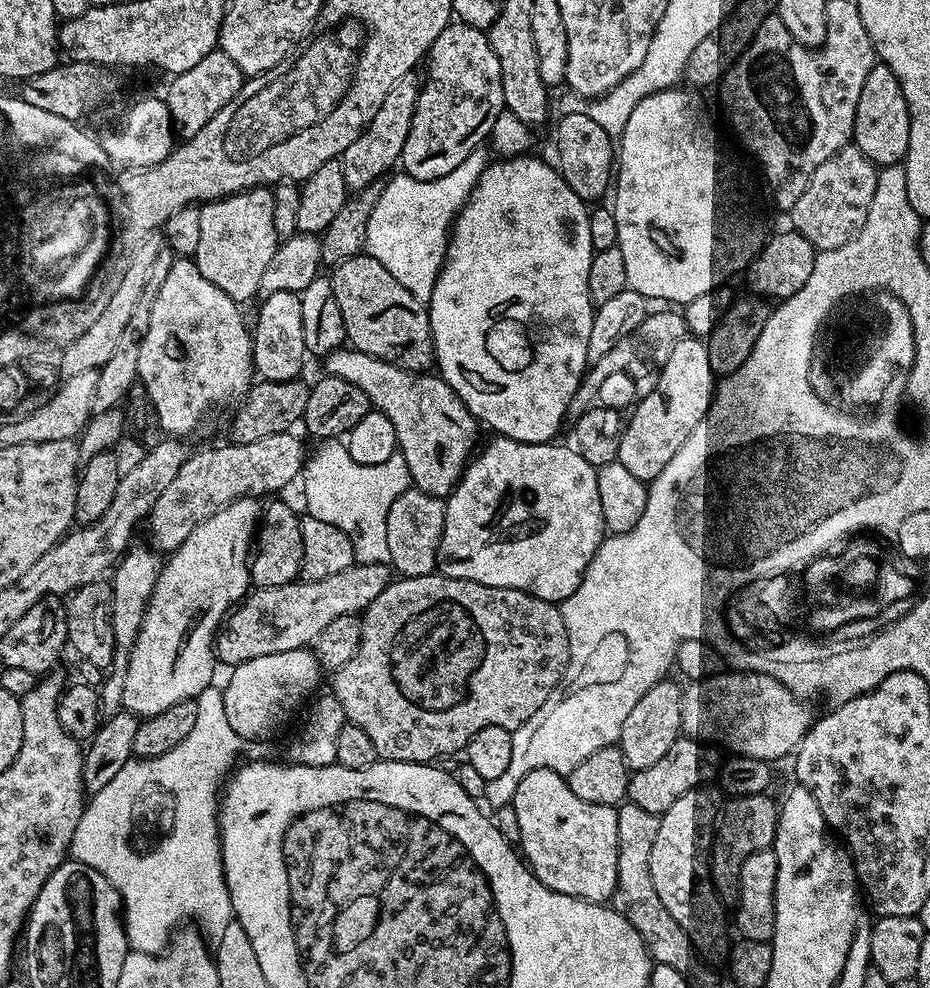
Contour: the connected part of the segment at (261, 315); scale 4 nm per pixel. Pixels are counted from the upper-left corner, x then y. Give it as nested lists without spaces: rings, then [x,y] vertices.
[[[278,290],[278,294],[270,294],[259,301],[260,309],[256,312],[256,328],[251,329],[252,333],[252,366],[255,375],[260,380],[270,382],[286,382],[287,380],[297,379],[301,375],[300,371],[304,368],[304,335],[302,334],[302,302],[300,293]]]

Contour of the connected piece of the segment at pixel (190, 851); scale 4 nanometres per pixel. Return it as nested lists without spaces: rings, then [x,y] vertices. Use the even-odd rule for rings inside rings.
[[[213,686],[202,690],[202,694],[196,697],[196,701],[198,702],[198,719],[194,722],[194,730],[190,730],[190,734],[186,734],[186,738],[182,738],[182,742],[178,742],[178,746],[174,746],[174,750],[166,750],[166,754],[128,760],[126,766],[122,766],[122,770],[118,770],[118,774],[111,779],[108,785],[102,786],[102,790],[91,793],[90,799],[85,803],[82,818],[78,822],[78,830],[74,830],[74,838],[70,849],[71,859],[98,870],[98,874],[105,876],[115,886],[116,893],[120,895],[122,915],[124,917],[124,931],[128,934],[128,946],[134,952],[157,953],[164,951],[168,947],[168,941],[173,933],[185,922],[191,921],[188,920],[191,916],[197,920],[193,921],[199,925],[209,941],[218,941],[222,938],[222,933],[225,932],[226,926],[230,926],[230,922],[234,918],[230,894],[226,886],[226,878],[224,877],[224,863],[220,853],[218,793],[237,763],[236,755],[240,752],[242,741],[238,734],[234,734],[230,721],[226,719],[226,702],[224,701],[224,693],[219,687]]]

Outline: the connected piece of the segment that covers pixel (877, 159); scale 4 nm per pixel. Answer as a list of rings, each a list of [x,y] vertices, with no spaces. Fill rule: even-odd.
[[[879,62],[866,74],[866,83],[862,86],[862,94],[858,98],[858,110],[854,114],[852,140],[866,158],[877,166],[898,164],[907,157],[910,146],[910,110],[906,106],[906,94],[902,94],[902,86],[890,70],[890,66]]]

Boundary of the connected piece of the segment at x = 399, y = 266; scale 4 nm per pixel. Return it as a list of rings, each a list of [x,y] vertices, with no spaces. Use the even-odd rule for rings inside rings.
[[[483,147],[474,149],[460,164],[458,176],[451,172],[442,174],[442,178],[419,180],[396,174],[387,181],[388,185],[380,188],[380,197],[370,214],[370,226],[366,226],[364,247],[367,255],[378,258],[378,262],[382,262],[414,298],[425,302],[432,299],[436,279],[448,257],[450,231],[462,207],[462,193],[474,190],[490,163],[490,157],[484,151]],[[459,176],[460,184],[456,181]]]

